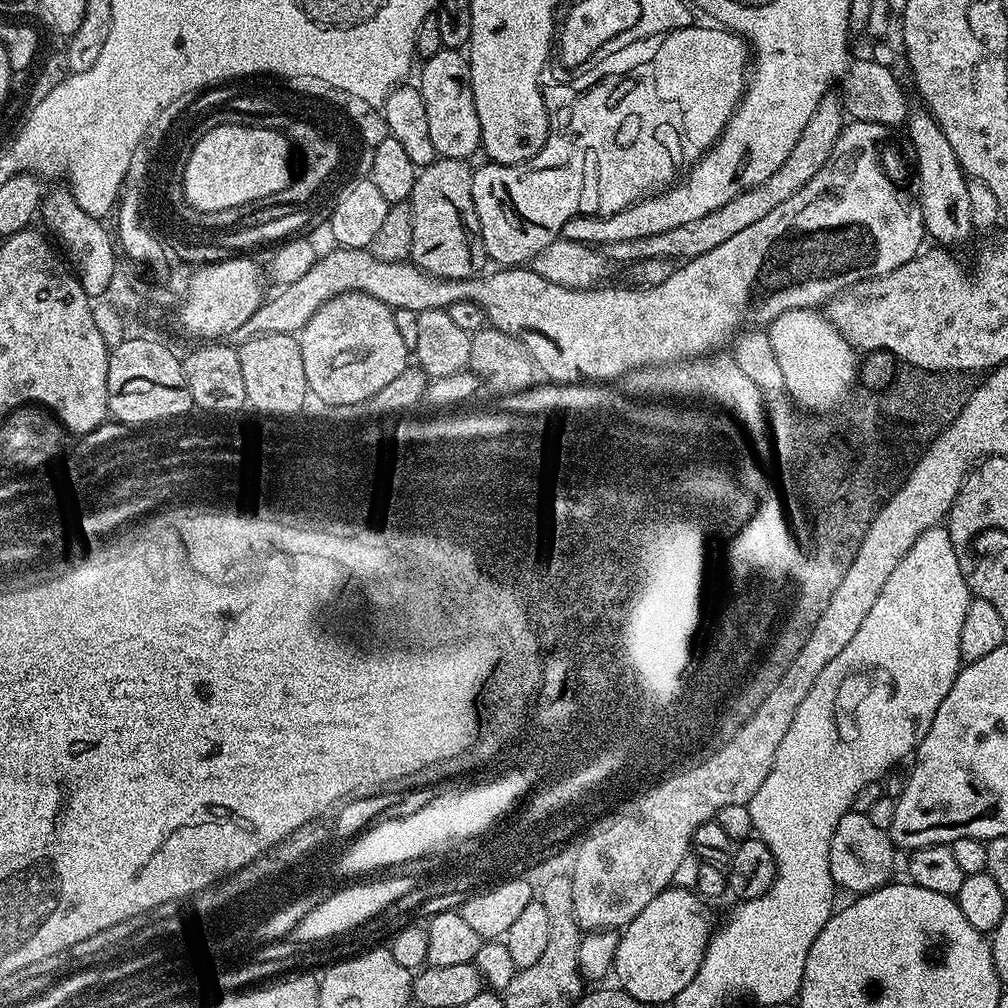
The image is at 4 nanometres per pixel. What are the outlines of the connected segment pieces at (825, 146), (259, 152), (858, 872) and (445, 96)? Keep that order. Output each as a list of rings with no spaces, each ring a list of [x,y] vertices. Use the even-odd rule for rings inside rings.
[[[835,94],[824,96],[822,102],[818,102],[818,110],[810,114],[810,122],[806,122],[794,150],[790,150],[790,158],[786,158],[786,162],[782,162],[782,166],[778,166],[778,170],[774,170],[774,174],[770,174],[766,182],[738,194],[733,200],[726,202],[726,206],[718,206],[718,210],[710,210],[710,214],[694,218],[694,222],[686,222],[686,226],[674,226],[674,230],[650,234],[646,238],[610,242],[606,246],[607,259],[628,266],[646,258],[683,262],[698,258],[702,254],[710,254],[714,246],[722,246],[722,242],[734,238],[734,234],[746,230],[746,226],[754,226],[754,222],[766,218],[770,210],[782,206],[782,202],[786,202],[790,194],[802,190],[802,186],[806,186],[806,182],[810,182],[810,178],[814,178],[814,174],[818,174],[818,170],[826,166],[845,123],[846,111],[841,97],[839,95],[836,97]]]
[[[236,125],[212,126],[208,130],[209,132],[204,137],[201,135],[197,139],[185,168],[184,199],[189,209],[198,212],[213,212],[237,208],[242,206],[242,202],[254,202],[255,200],[262,202],[270,194],[278,194],[278,190],[292,183],[294,152],[290,147],[289,139],[283,132]]]
[[[848,811],[834,826],[834,838],[830,838],[830,874],[837,889],[845,888],[851,894],[873,892],[893,879],[892,867],[896,864],[897,849],[887,832],[878,830],[874,822],[862,812]]]
[[[441,50],[438,54],[434,54],[434,58],[423,61],[419,68],[418,87],[422,94],[422,102],[426,102],[426,126],[430,126],[430,142],[434,142],[437,157],[467,160],[474,148],[480,146],[478,110],[474,106],[467,55],[463,51]]]

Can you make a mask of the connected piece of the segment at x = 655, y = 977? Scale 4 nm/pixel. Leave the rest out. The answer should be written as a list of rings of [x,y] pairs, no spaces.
[[[669,886],[656,895],[654,902],[650,902],[650,906],[646,906],[646,910],[642,910],[642,914],[638,914],[638,918],[631,920],[627,928],[619,933],[614,976],[616,974],[620,979],[617,980],[619,987],[650,1006],[667,1005],[675,1000],[679,992],[686,990],[686,986],[690,986],[690,978],[698,974],[698,966],[702,966],[708,940],[714,931],[714,923],[708,917],[709,905],[695,891],[687,892],[684,888],[676,887]]]

